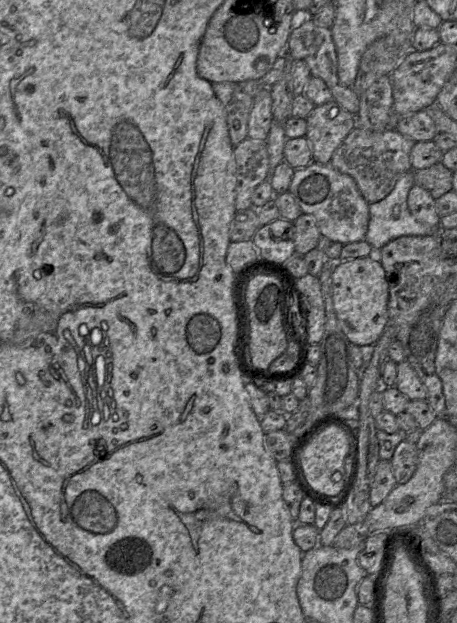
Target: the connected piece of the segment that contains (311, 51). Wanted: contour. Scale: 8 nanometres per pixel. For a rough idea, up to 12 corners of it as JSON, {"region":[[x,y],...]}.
{"region":[[300,17],[286,47],[353,116],[359,97],[337,75],[331,28]]}

